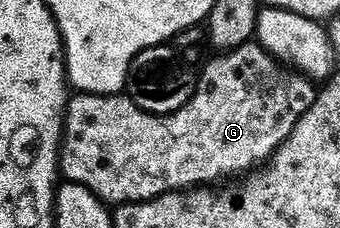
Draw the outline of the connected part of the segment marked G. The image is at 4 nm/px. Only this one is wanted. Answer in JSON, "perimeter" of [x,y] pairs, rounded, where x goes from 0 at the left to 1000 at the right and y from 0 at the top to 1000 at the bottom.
{"perimeter":[[[756,189],[709,197],[641,241],[632,268],[612,272],[606,307],[585,338],[579,325],[571,412],[559,425],[553,456],[529,469],[529,487],[518,487],[497,513],[474,513],[456,496],[429,496],[412,469],[400,469],[400,452],[368,417],[259,408],[209,421],[188,482],[171,732],[179,772],[197,798],[244,811],[259,838],[271,838],[291,882],[321,890],[335,908],[379,899],[397,882],[441,882],[453,864],[479,864],[485,846],[521,846],[526,838],[559,838],[574,820],[606,820],[615,794],[641,794],[650,776],[688,776],[697,759],[726,754],[724,763],[732,763],[738,750],[779,728],[794,693],[803,689],[806,667],[841,623],[847,592],[859,592],[871,539],[912,482],[926,421],[926,377],[903,342],[891,338],[882,320],[844,316],[768,197]]]}

